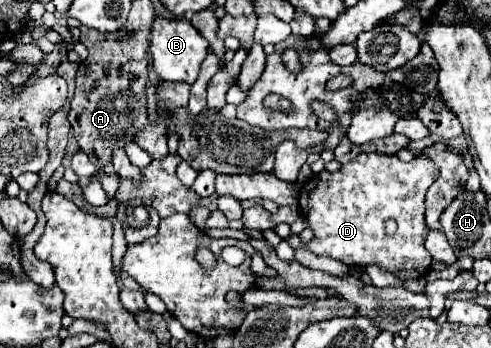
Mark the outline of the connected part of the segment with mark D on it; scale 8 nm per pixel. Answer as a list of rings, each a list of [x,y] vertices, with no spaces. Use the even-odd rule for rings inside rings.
[[[361,154],[353,158],[351,162],[343,164],[337,172],[319,172],[315,174],[307,184],[301,186],[299,190],[299,206],[301,212],[305,214],[311,230],[313,230],[313,240],[303,242],[301,238],[293,238],[289,244],[291,248],[305,248],[311,250],[317,256],[329,256],[335,258],[347,266],[379,266],[385,268],[387,272],[395,274],[399,280],[411,280],[411,278],[421,278],[427,274],[431,256],[423,246],[425,238],[425,210],[423,210],[423,198],[427,188],[437,180],[437,168],[427,156],[417,156],[411,162],[401,162],[397,156],[387,156],[387,154]],[[387,218],[397,220],[397,234],[387,236],[383,222]]]

